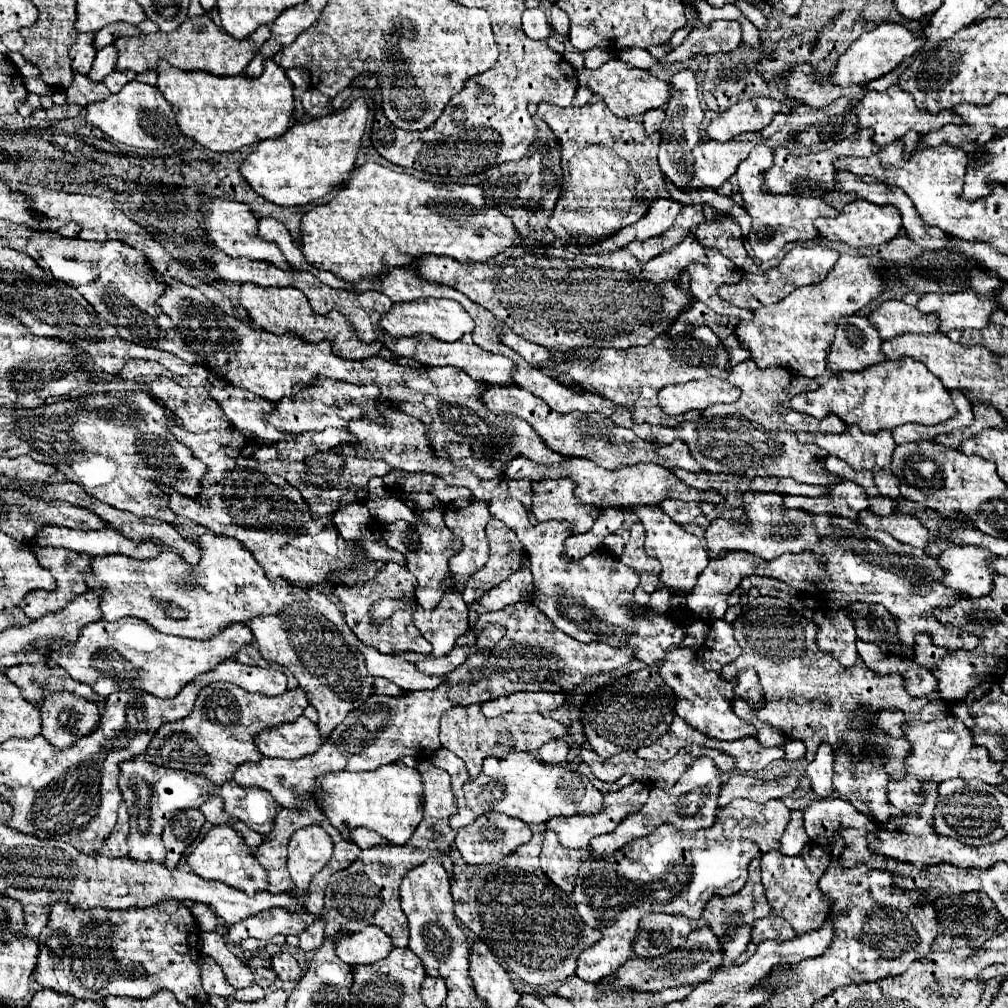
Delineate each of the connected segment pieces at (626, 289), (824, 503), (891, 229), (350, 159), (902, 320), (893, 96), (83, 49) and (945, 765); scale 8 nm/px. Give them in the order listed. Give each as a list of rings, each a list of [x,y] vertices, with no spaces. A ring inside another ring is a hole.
[[[687,234],[679,246],[671,246],[653,260],[637,266],[631,260],[631,254],[617,250],[611,254],[583,254],[567,248],[537,246],[537,248],[519,248],[515,254],[497,254],[491,262],[463,262],[459,264],[447,256],[429,254],[427,258],[415,258],[415,274],[427,282],[441,286],[451,286],[463,292],[467,298],[495,314],[505,322],[515,334],[531,340],[547,350],[569,350],[577,346],[609,346],[609,348],[629,348],[629,346],[647,346],[651,340],[667,330],[667,326],[683,312],[689,304],[689,298],[675,288],[675,280],[691,262],[707,264],[703,246],[697,242],[695,234]]]
[[[843,478],[835,486],[825,486],[825,490],[827,494],[819,498],[783,494],[783,502],[787,508],[809,510],[809,514],[841,514],[849,520],[855,520],[861,510],[869,508],[865,490],[851,480]]]
[[[867,200],[849,202],[843,212],[835,218],[815,218],[815,226],[819,234],[831,242],[843,242],[851,248],[869,248],[869,246],[883,246],[889,244],[903,228],[901,214],[895,206],[877,206]]]
[[[359,96],[349,108],[335,110],[321,118],[295,122],[283,136],[261,140],[239,170],[249,186],[269,202],[279,206],[301,206],[315,202],[331,192],[333,186],[347,182],[351,170],[355,168],[361,136],[367,124],[367,112],[367,102]]]
[[[885,300],[879,308],[869,312],[867,318],[883,340],[889,340],[905,332],[913,334],[937,332],[935,314],[921,314],[915,306],[907,306],[901,300]]]
[[[897,84],[895,86],[889,86],[885,92],[879,92],[879,96],[877,96],[877,100],[869,100],[867,96],[863,98],[863,100],[859,100],[859,102],[855,102],[853,106],[851,106],[851,112],[855,112],[855,110],[861,110],[863,108],[863,118],[857,118],[857,126],[859,128],[873,128],[873,144],[877,144],[877,146],[885,146],[885,144],[889,144],[889,142],[893,142],[893,140],[897,140],[897,138],[901,138],[905,132],[909,132],[909,130],[915,130],[915,132],[919,132],[919,134],[927,134],[927,132],[931,132],[931,130],[939,130],[941,126],[945,126],[945,124],[961,124],[963,120],[955,114],[955,112],[951,112],[951,110],[941,110],[941,112],[937,112],[937,114],[929,114],[929,112],[925,112],[925,110],[919,110],[917,106],[915,106],[915,102],[913,102],[913,96],[909,94],[909,92],[905,92],[905,90],[901,90]]]
[[[77,34],[77,40],[69,50],[71,66],[73,66],[75,72],[87,74],[91,70],[93,58],[97,54],[97,50],[93,46],[93,40],[95,40],[95,34]]]
[[[947,710],[947,714],[941,720],[937,718],[931,722],[903,722],[903,732],[907,736],[907,742],[911,744],[911,750],[905,758],[905,778],[889,780],[889,786],[887,786],[889,802],[903,812],[913,810],[915,806],[921,804],[919,784],[923,780],[929,780],[929,778],[937,780],[937,782],[951,780],[951,778],[961,778],[961,780],[979,778],[987,784],[999,784],[1005,780],[999,774],[1001,764],[991,760],[986,748],[973,744],[971,732],[951,710]],[[903,784],[913,784],[915,788],[909,788],[909,790],[917,792],[913,796],[909,796],[909,804],[903,804]]]

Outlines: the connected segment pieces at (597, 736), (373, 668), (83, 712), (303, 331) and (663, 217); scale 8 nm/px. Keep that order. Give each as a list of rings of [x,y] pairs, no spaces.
[[[647,666],[635,670],[623,678],[613,680],[611,684],[589,694],[581,708],[581,724],[589,746],[603,758],[619,754],[623,750],[635,750],[639,746],[655,742],[661,734],[667,732],[673,714],[675,698],[671,688],[659,678],[659,666]]]
[[[357,642],[357,650],[365,656],[365,664],[371,676],[387,678],[395,682],[401,690],[431,690],[445,680],[439,676],[425,676],[411,662],[395,654],[383,654],[371,646],[363,646],[361,642]]]
[[[47,694],[41,702],[41,720],[41,734],[55,748],[69,748],[77,736],[89,734],[95,728],[99,710],[93,702],[87,702],[77,694]]]
[[[241,284],[241,292],[239,292],[239,304],[249,312],[249,320],[253,326],[273,332],[273,334],[283,334],[287,330],[297,332],[299,338],[307,340],[307,342],[319,342],[319,340],[337,340],[331,342],[331,350],[335,350],[341,358],[347,360],[363,360],[363,358],[371,358],[381,350],[381,342],[375,340],[371,344],[359,340],[355,336],[353,326],[339,314],[339,312],[329,312],[325,316],[319,316],[311,310],[305,294],[301,290],[295,288],[263,288],[263,286],[255,286],[255,284]]]
[[[655,198],[655,202],[651,202],[651,210],[647,210],[647,214],[639,222],[617,232],[619,248],[633,240],[645,240],[645,238],[663,234],[673,224],[673,220],[681,208],[683,208],[683,204],[679,204],[671,198]]]

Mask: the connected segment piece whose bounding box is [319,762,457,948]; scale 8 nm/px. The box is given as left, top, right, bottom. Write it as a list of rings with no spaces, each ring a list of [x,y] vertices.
[[[421,762],[419,764],[419,772],[423,776],[423,792],[425,792],[425,814],[423,814],[423,822],[417,826],[413,838],[403,844],[403,846],[371,846],[367,850],[363,850],[363,854],[359,854],[359,858],[345,870],[341,870],[339,874],[331,876],[331,882],[327,884],[325,890],[325,910],[319,914],[321,918],[327,920],[325,926],[325,936],[335,936],[337,930],[349,930],[349,932],[359,932],[367,926],[379,926],[383,928],[391,938],[393,944],[399,948],[407,946],[407,938],[409,938],[409,928],[407,928],[407,918],[399,906],[399,886],[403,876],[407,874],[407,870],[419,866],[419,862],[425,862],[427,858],[435,856],[441,858],[441,852],[449,852],[451,842],[455,840],[455,832],[449,828],[449,816],[457,812],[457,802],[455,796],[451,792],[451,782],[449,782],[449,774],[441,768],[431,766],[429,762]]]

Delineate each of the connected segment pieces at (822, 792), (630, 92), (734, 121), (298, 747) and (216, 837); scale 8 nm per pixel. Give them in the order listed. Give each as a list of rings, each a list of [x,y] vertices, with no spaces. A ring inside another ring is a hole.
[[[823,742],[823,746],[819,746],[813,762],[807,762],[805,774],[811,778],[811,788],[821,796],[829,796],[829,792],[833,790],[833,746],[827,746]]]
[[[611,58],[597,70],[579,68],[577,82],[579,82],[579,86],[589,88],[595,96],[601,96],[601,100],[607,104],[607,108],[619,118],[635,118],[635,116],[645,114],[651,108],[665,108],[667,100],[669,100],[667,82],[651,76],[647,70],[631,68],[627,62],[623,62],[619,58]]]
[[[753,98],[747,102],[739,102],[711,120],[711,124],[707,126],[707,136],[725,142],[739,136],[741,132],[757,132],[773,120],[773,114],[787,110],[789,108],[783,102],[773,98]]]
[[[305,716],[255,734],[255,746],[267,758],[303,758],[313,754],[323,740],[325,738],[319,734],[317,726]]]
[[[227,824],[213,826],[205,834],[205,838],[195,846],[195,850],[189,854],[187,864],[201,878],[219,880],[219,882],[223,882],[227,886],[233,886],[237,890],[243,890],[247,894],[253,894],[257,890],[267,890],[267,872],[263,870],[263,866],[259,866],[259,862],[253,854],[245,852],[243,838]],[[247,868],[249,868],[249,876],[247,876]]]

